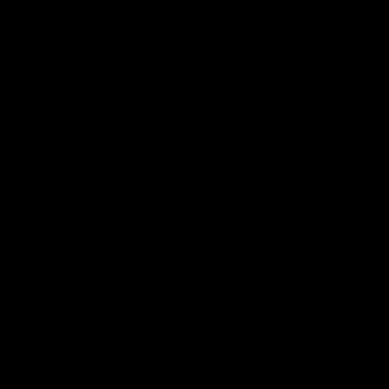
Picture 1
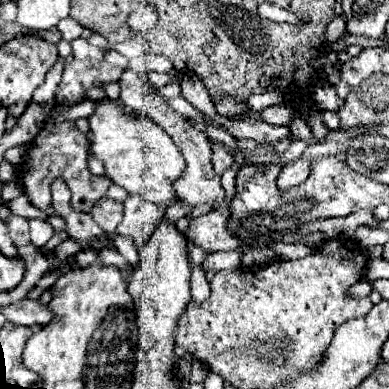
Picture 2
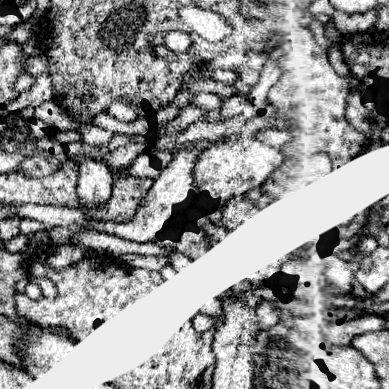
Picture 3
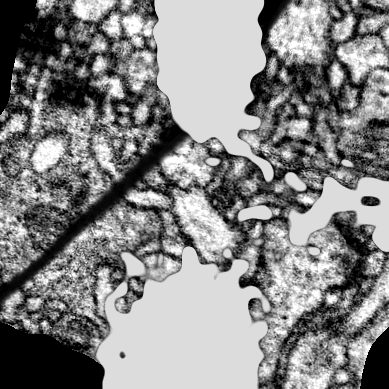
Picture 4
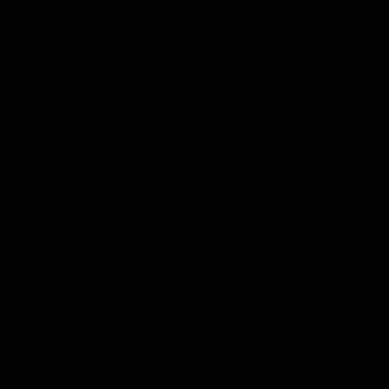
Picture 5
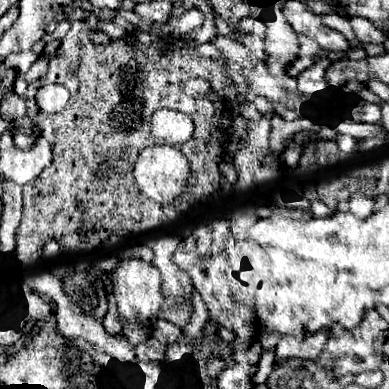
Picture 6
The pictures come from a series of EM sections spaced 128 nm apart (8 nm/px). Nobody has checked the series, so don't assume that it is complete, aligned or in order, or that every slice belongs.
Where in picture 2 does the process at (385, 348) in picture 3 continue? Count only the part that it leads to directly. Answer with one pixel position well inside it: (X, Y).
(9, 341)

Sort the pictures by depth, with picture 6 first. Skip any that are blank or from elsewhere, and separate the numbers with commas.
6, 4, 3, 2

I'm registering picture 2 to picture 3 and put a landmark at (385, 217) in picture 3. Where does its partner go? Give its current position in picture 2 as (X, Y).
(19, 199)

